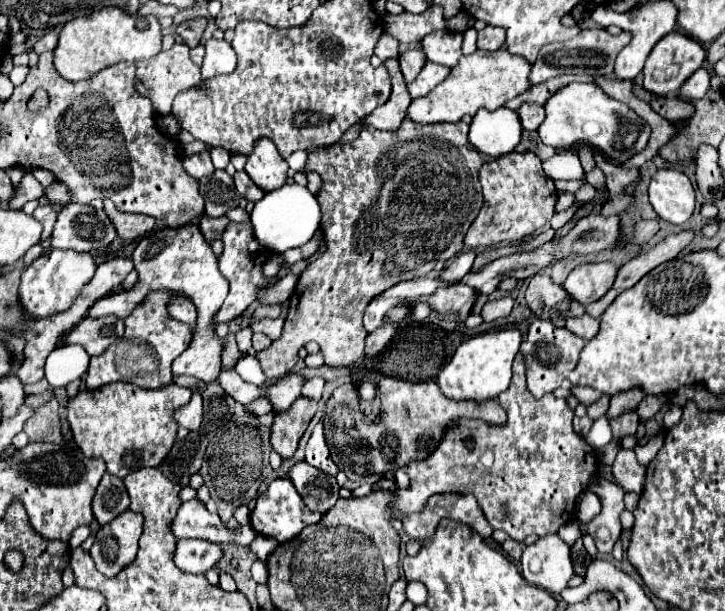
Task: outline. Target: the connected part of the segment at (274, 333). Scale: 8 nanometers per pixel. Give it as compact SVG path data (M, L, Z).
M289 300L282 303L282 313L277 319L267 319L267 317L255 319L255 321L251 323L251 329L253 329L255 333L263 333L263 335L267 335L271 341L275 341L277 337L281 337L281 327L283 327L288 310Z

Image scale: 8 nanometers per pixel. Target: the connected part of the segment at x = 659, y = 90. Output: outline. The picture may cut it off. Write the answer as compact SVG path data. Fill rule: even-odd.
M681 31L667 33L649 53L647 63L643 67L643 87L655 95L677 93L679 87L705 63L705 49Z

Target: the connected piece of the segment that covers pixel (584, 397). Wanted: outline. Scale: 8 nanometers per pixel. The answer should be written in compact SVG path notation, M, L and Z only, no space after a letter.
M571 387L571 393L579 399L579 403L583 403L585 407L589 407L591 403L601 399L601 393L591 389L591 387Z

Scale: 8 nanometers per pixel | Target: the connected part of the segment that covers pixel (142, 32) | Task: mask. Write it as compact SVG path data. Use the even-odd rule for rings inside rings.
M105 7L93 15L77 17L63 25L55 47L55 69L63 79L81 81L121 61L149 59L161 51L161 25L155 17L127 15L119 7Z

